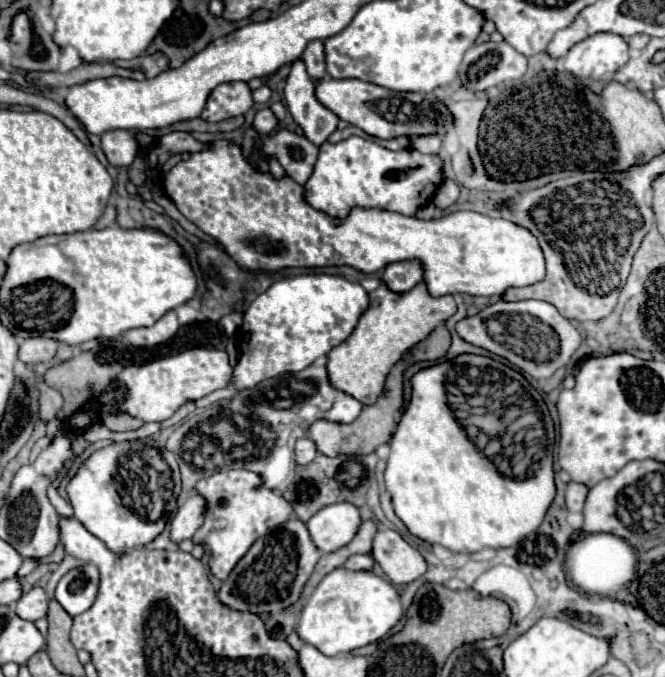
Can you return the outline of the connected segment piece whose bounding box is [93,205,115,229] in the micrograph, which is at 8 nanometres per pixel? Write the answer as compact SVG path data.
M107 205L107 209L105 209L105 213L101 215L101 219L93 225L95 229L105 229L105 227L109 227L109 225L113 225L115 223L115 207L113 205Z

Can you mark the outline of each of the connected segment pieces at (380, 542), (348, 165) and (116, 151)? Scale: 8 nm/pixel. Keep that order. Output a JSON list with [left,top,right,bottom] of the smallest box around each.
[[371,529,427,585],[303,137,445,217],[101,131,139,167]]

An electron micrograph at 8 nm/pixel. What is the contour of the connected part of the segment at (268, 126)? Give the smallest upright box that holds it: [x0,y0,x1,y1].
[253,109,277,135]

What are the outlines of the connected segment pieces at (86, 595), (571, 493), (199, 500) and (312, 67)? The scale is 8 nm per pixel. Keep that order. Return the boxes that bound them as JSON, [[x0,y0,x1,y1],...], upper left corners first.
[[55,565,99,615],[565,481,589,511],[171,493,205,543],[301,39,327,79]]

